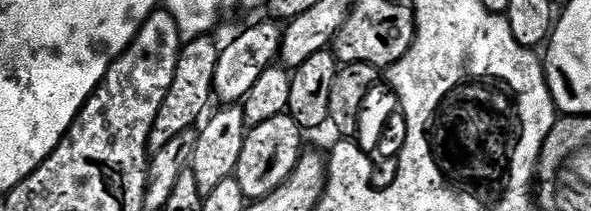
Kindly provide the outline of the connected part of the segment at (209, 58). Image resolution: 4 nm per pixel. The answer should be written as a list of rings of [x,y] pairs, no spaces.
[[[211,36],[198,37],[190,43],[183,44],[180,50],[178,65],[175,69],[174,81],[171,83],[170,89],[167,91],[163,103],[155,110],[156,117],[151,120],[151,133],[148,138],[149,152],[155,153],[158,149],[162,148],[164,144],[168,143],[178,133],[189,130],[189,127],[195,126],[194,124],[198,117],[207,109],[210,99],[214,97],[214,73],[217,72],[217,63],[220,60],[220,47],[217,46],[212,40]]]

